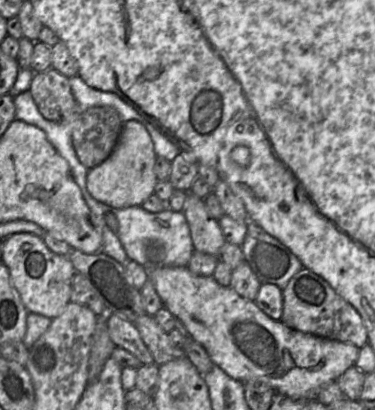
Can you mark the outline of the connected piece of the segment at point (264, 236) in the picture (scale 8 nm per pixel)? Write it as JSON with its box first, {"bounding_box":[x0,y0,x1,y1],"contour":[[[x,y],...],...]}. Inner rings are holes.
{"bounding_box":[241,222,304,290],"contour":[[[247,222],[247,233],[241,249],[259,281],[275,284],[281,290],[304,268],[288,247],[254,222]]]}

